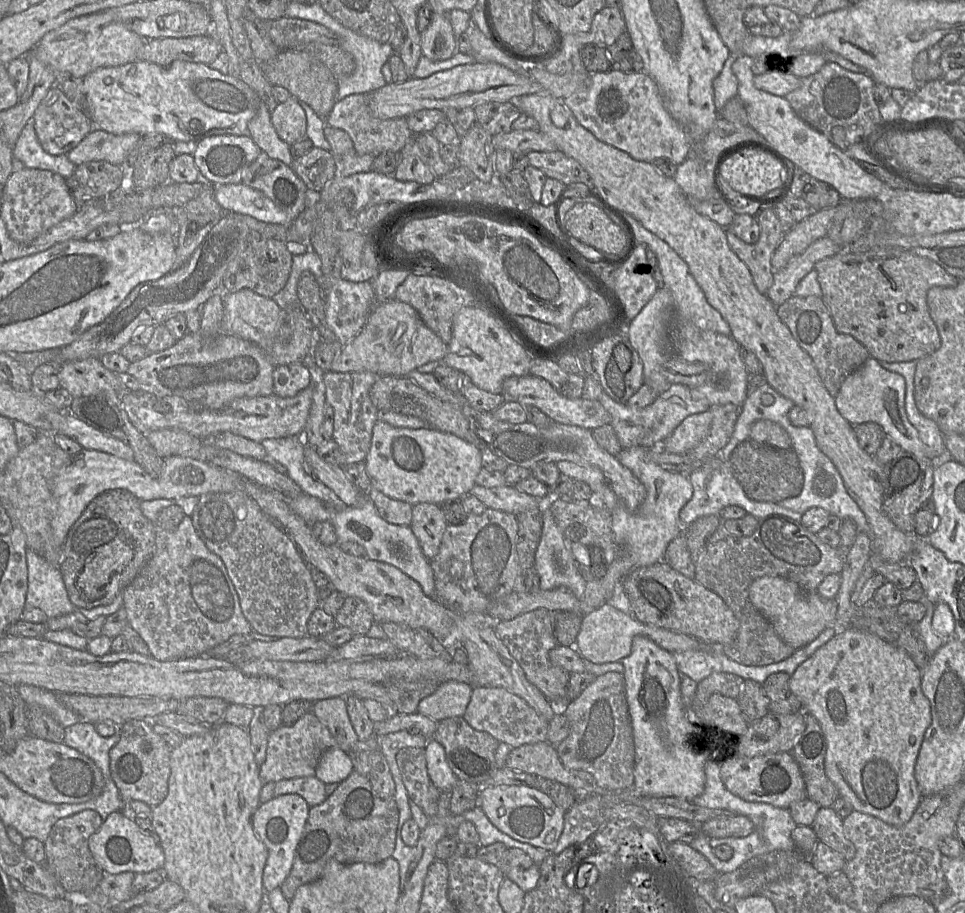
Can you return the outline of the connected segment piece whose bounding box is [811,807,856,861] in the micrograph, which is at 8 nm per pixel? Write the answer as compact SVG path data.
M821 807L811 826L819 841L839 852L846 861L854 858L855 846L844 833L843 819L832 807Z

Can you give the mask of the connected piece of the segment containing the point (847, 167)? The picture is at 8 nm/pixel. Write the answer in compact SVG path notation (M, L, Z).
M748 55L739 56L732 64L732 71L737 78L738 97L746 109L749 126L761 135L783 156L791 160L814 179L831 185L843 200L883 199L889 194L887 184L870 173L863 164L848 156L821 132L804 122L792 109L789 102L755 87L754 74L751 70L755 59Z

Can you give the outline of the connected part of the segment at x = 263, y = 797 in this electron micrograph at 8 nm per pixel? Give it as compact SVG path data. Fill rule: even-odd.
M316 776L269 782L262 786L259 800L264 804L280 795L298 794L305 799L310 807L313 807L321 804L328 797L325 785Z

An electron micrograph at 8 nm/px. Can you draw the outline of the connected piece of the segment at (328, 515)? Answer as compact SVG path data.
M300 494L297 497L288 497L291 509L308 524L316 522L330 522L336 532L338 544L355 542L361 545L371 560L390 564L412 580L416 581L423 593L431 598L435 597L435 580L433 570L422 552L419 542L409 526L390 524L378 513L375 505L367 497L358 505L348 506L344 510L330 507L316 497Z

